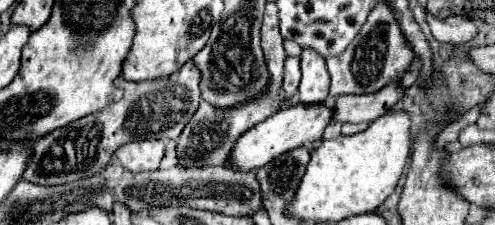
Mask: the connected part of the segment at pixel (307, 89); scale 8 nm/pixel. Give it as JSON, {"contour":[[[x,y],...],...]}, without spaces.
{"contour":[[[312,50],[302,52],[302,82],[298,88],[298,102],[302,104],[322,104],[328,98],[330,76],[322,56]]]}

